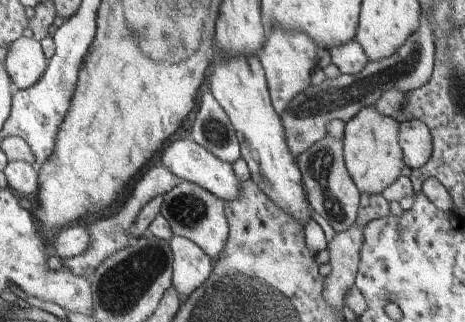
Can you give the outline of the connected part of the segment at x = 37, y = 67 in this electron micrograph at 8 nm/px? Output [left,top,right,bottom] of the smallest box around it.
[4,36,49,89]

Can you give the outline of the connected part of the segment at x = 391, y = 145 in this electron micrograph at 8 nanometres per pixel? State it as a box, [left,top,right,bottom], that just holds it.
[344,106,403,194]

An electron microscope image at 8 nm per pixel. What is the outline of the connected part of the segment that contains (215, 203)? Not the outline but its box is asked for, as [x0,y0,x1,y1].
[162,180,229,260]

